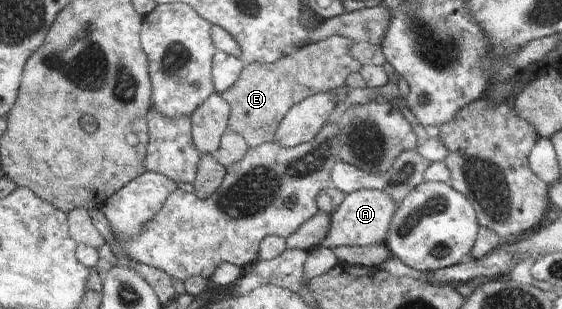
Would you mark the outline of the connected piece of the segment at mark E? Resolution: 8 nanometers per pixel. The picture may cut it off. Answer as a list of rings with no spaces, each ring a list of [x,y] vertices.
[[[334,35],[309,43],[274,64],[259,61],[245,64],[237,82],[220,94],[230,107],[229,131],[243,136],[249,147],[274,143],[279,124],[293,106],[311,96],[346,86],[347,76],[360,72],[363,65],[351,54],[353,44],[355,41],[345,36]]]

